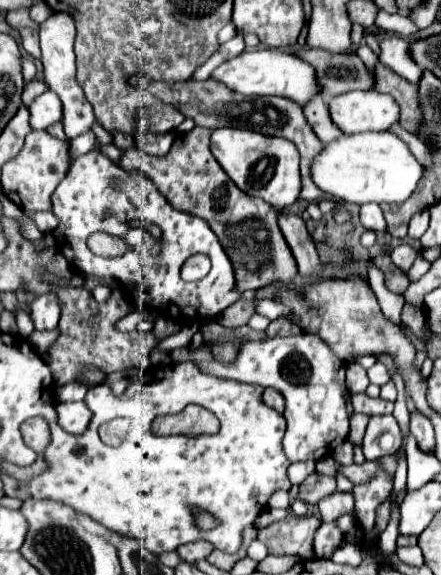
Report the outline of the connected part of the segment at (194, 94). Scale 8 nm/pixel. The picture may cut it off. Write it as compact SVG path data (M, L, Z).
M135 75L133 85L153 91L165 103L175 105L185 117L195 119L195 123L199 127L207 127L207 129L245 127L249 131L257 131L257 133L271 135L271 137L277 135L277 137L285 137L285 139L293 141L297 145L297 151L299 151L300 155L301 193L299 193L299 199L307 201L307 203L315 203L315 201L319 201L323 197L323 193L313 185L310 173L311 159L319 153L319 147L323 147L323 143L319 143L317 135L311 131L301 107L297 103L293 103L291 99L237 95L235 91L229 91L227 87L223 87L221 83L215 83L213 79L207 79L207 81L183 81L183 83L165 85L165 83L159 83L159 81L149 83L145 77Z

